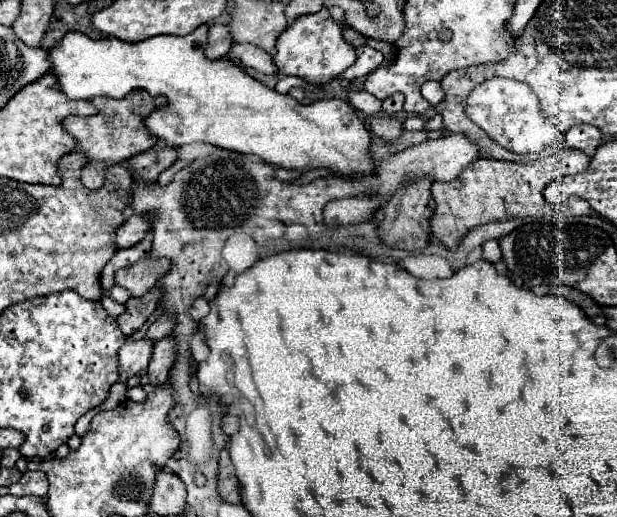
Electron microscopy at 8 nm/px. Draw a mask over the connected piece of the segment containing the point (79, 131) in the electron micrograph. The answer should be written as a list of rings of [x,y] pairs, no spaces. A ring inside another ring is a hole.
[[[136,89],[130,91],[124,99],[110,99],[110,97],[94,97],[92,105],[98,109],[94,117],[68,117],[64,121],[64,129],[76,137],[78,149],[86,153],[90,165],[82,169],[82,183],[90,189],[100,189],[104,183],[104,173],[110,165],[122,163],[138,153],[144,153],[156,145],[156,137],[146,129],[144,121],[154,111],[166,105],[164,97],[152,97],[150,93]],[[134,97],[138,97],[138,107],[134,105]]]

